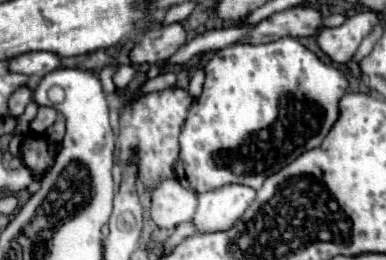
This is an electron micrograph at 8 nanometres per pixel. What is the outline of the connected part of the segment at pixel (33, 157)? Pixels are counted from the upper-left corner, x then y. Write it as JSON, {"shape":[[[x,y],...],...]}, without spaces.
{"shape":[[[33,132],[25,134],[19,148],[21,162],[31,170],[33,178],[45,176],[45,172],[55,162],[57,152],[59,152],[59,142],[51,142],[43,134],[33,134]]]}

